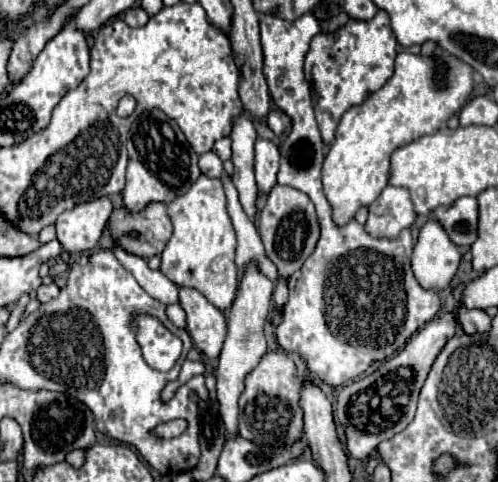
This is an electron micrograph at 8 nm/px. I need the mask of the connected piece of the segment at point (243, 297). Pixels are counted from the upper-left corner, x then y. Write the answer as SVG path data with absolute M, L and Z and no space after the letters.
M250 260L244 268L236 300L230 308L228 316L228 336L222 346L216 378L218 378L218 402L220 402L220 416L226 428L226 440L232 440L238 434L238 398L244 392L244 376L258 364L258 360L266 352L266 338L264 338L264 322L270 314L270 302L272 302L272 290L274 282L270 282L262 272L260 264L256 260Z

